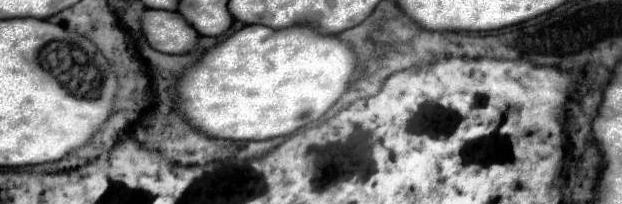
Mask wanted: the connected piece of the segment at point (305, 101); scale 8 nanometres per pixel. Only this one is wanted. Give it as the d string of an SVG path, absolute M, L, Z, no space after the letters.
M307 23L305 25L291 25L291 27L285 27L285 29L271 29L271 27L265 27L265 25L247 25L241 31L233 33L229 39L225 39L225 43L219 43L217 47L209 49L193 67L189 67L183 73L183 77L177 83L177 97L179 97L177 103L179 103L181 113L187 117L187 121L195 129L203 131L209 137L221 137L221 139L233 139L233 141L261 141L261 139L289 135L289 133L297 131L299 127L305 127L309 121L317 121L321 115L325 115L327 109L333 103L337 103L341 99L341 95L347 91L355 69L357 69L357 55L353 51L353 47L347 41L339 39L337 35L327 35L327 33L321 35L315 27L311 27Z

